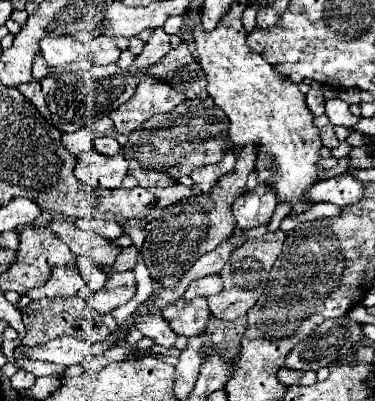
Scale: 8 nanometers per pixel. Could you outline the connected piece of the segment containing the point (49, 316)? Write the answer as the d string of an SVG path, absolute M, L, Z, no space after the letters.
M79 296L33 300L29 306L22 310L22 319L26 326L26 334L25 338L21 340L21 346L25 346L25 348L41 346L41 344L61 336L73 336L95 344L95 342L105 340L109 334L103 324L103 316L99 312L95 312L93 308L89 308L89 304L85 300L81 300Z

